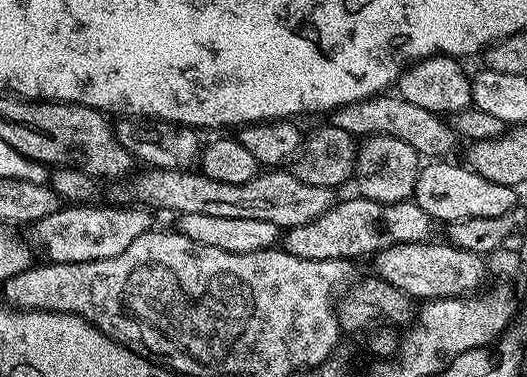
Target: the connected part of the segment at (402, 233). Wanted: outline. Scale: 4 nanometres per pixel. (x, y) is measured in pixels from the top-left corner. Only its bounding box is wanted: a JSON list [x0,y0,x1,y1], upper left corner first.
[283,199,435,261]

